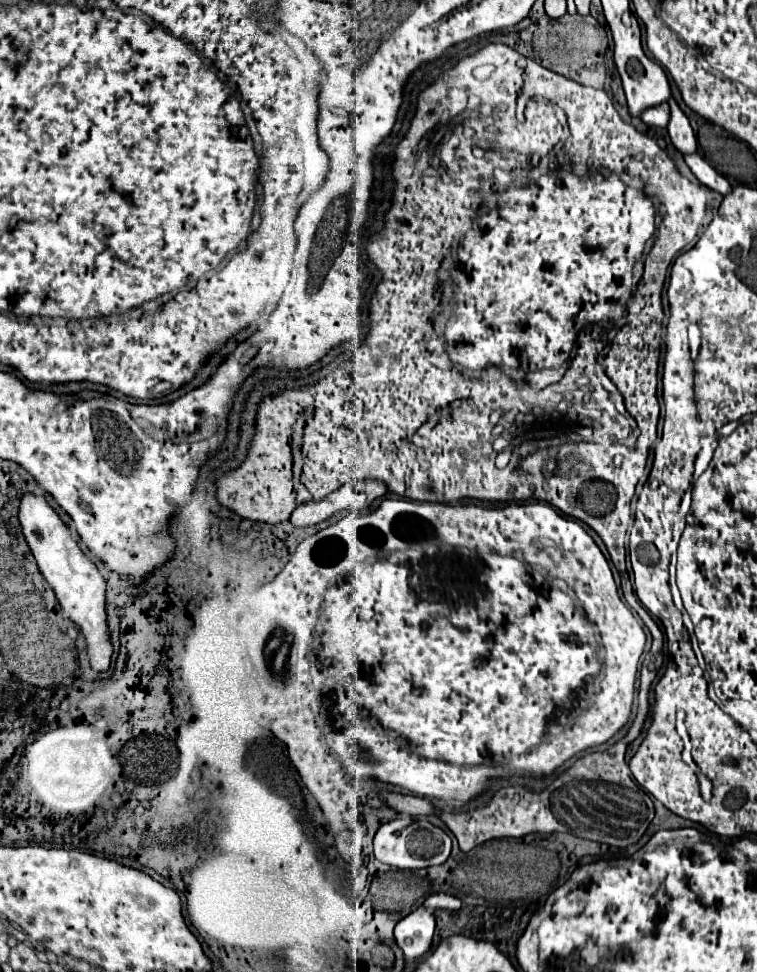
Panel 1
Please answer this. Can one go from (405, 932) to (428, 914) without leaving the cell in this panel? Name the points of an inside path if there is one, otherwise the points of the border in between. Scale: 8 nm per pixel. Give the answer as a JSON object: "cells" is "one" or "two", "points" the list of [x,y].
{"cells":"one","points":[[416,921]]}

